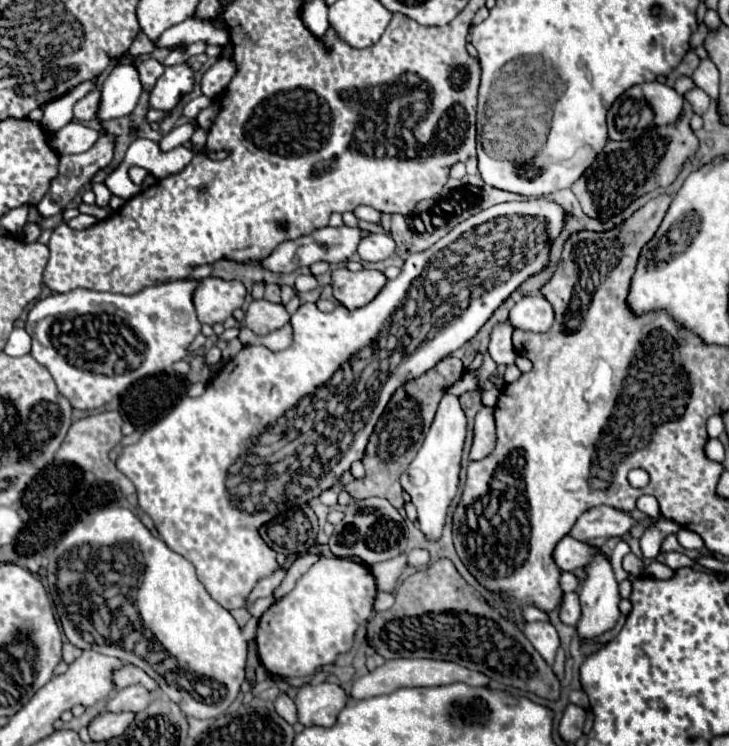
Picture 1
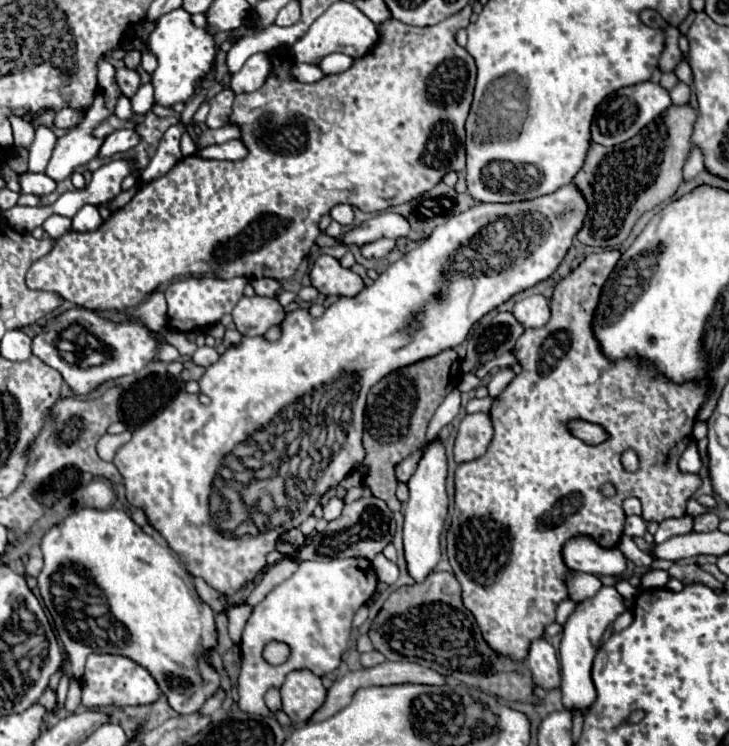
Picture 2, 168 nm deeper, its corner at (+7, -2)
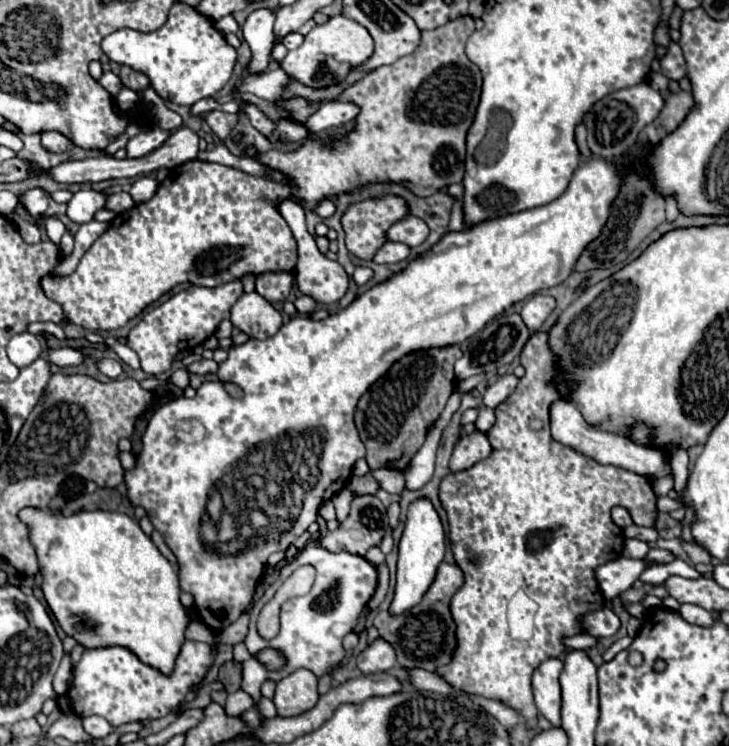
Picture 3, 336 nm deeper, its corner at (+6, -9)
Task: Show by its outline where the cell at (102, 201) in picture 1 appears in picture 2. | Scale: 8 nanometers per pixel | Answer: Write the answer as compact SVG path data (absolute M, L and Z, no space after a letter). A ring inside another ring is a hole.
M83 206L73 218L71 218L71 228L75 232L91 232L97 230L97 226L101 226L101 216L97 212L95 206Z

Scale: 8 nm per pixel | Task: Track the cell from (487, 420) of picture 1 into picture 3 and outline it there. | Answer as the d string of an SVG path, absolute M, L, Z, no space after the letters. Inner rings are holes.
M474 431L474 433L464 433L458 443L454 445L452 457L450 457L450 471L464 471L468 467L472 467L474 463L486 459L492 453L492 445L486 437L486 433L482 431Z

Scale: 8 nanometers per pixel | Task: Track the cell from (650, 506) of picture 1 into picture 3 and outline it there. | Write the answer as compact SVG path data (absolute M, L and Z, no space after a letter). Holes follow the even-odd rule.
M614 507L612 509L612 521L618 525L618 527L626 527L632 523L632 517L630 517L630 511L624 509L624 507Z

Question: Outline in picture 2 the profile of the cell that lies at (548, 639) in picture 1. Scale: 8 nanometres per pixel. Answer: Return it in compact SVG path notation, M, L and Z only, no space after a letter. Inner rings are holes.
M537 638L531 642L525 664L529 666L529 670L533 674L533 682L537 686L541 686L543 690L559 688L559 682L561 682L559 660L547 638Z

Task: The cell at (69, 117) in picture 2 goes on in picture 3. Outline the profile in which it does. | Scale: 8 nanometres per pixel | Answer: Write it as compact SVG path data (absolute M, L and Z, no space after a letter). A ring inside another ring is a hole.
M44 131L42 133L42 145L48 149L48 151L54 151L54 153L62 153L70 147L70 139L66 135L62 135L60 131Z

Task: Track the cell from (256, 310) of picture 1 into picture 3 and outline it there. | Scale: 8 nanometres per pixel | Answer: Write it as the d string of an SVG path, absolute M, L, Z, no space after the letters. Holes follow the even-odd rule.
M244 293L232 307L230 321L248 337L266 339L282 327L282 315L258 293Z

